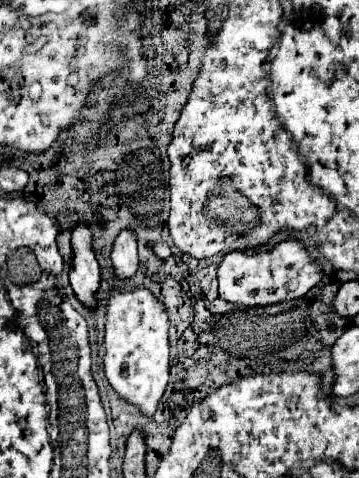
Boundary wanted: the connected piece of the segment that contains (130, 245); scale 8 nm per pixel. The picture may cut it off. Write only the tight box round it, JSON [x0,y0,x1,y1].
[111,228,137,278]

